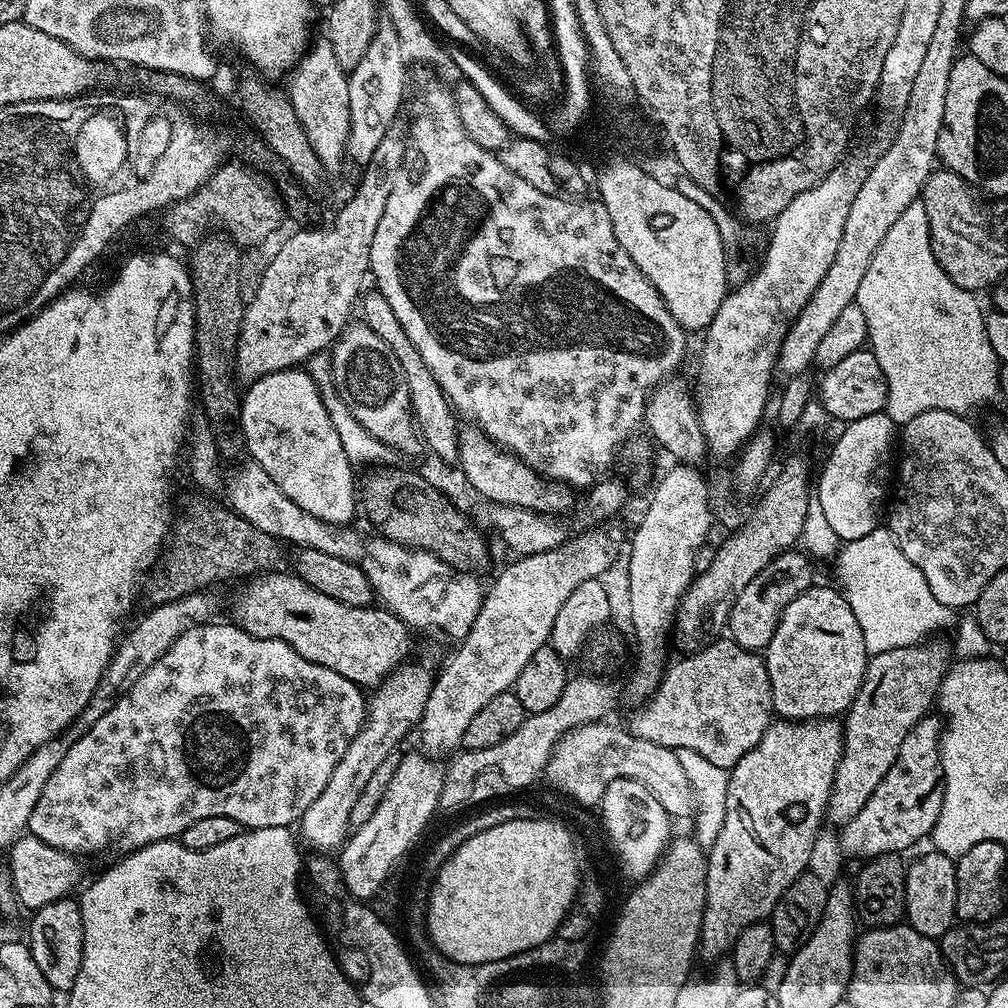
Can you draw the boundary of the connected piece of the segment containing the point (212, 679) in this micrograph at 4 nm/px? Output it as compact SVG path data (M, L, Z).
M235 622L218 623L192 627L181 634L134 682L134 686L130 686L117 697L114 705L90 727L89 732L71 746L54 774L47 779L46 786L38 797L38 804L30 816L27 829L31 835L69 854L100 852L108 843L121 848L119 851L127 854L154 842L179 838L186 826L194 826L194 822L202 822L202 818L234 818L234 822L238 822L245 829L266 826L287 828L300 821L302 814L306 814L306 806L310 806L310 802L314 802L314 798L322 794L326 782L330 782L330 774L334 774L334 766L342 762L346 746L350 746L350 742L364 725L365 693L360 685L350 678L342 678L342 674L334 674L334 670L302 658L302 654L298 654L286 642L274 638L254 638Z

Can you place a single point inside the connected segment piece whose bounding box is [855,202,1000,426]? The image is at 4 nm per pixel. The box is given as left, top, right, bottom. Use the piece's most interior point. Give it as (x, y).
(928, 333)

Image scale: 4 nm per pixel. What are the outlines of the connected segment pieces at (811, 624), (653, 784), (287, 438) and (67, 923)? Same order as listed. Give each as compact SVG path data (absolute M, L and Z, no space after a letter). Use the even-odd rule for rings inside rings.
M813 586L798 594L798 598L794 598L794 602L790 602L790 606L786 606L780 615L778 630L774 630L774 638L770 638L763 653L764 665L770 674L772 710L777 717L786 720L843 717L862 686L870 659L868 647L862 638L862 626L858 626L858 618L854 618L854 610L850 610L850 602L846 602L844 593L839 587L831 587Z
M597 722L595 724L583 724L578 726L572 732L566 733L560 741L554 746L554 750L548 759L548 765L544 767L543 779L548 780L548 784L556 792L561 792L564 796L569 796L573 805L579 806L596 806L599 805L600 799L604 797L606 786L610 786L610 782L615 780L636 780L642 786L646 786L646 790L650 790L650 794L654 798L658 798L658 802L662 802L662 806L668 811L669 817L693 815L696 798L692 792L690 780L686 778L686 773L682 770L681 763L678 762L675 751L666 746L658 746L658 742L646 742L644 738L638 738L629 732L627 727L616 724L608 724L612 722Z
M299 367L282 369L280 372L266 374L247 385L248 393L243 393L240 402L238 428L242 433L242 444L248 447L247 455L256 460L262 470L270 474L278 482L282 494L290 498L290 502L300 504L302 510L314 514L314 518L324 520L328 524L348 526L353 523L352 515L358 512L358 484L352 481L354 466L346 458L342 450L342 442L338 438L338 430L334 430L334 422L330 422L330 414L326 414L326 406L320 400L314 382L307 371Z
M65 898L35 909L31 916L32 929L26 937L28 948L50 986L57 993L67 993L76 983L78 970L82 970L84 931L79 903L75 899Z

